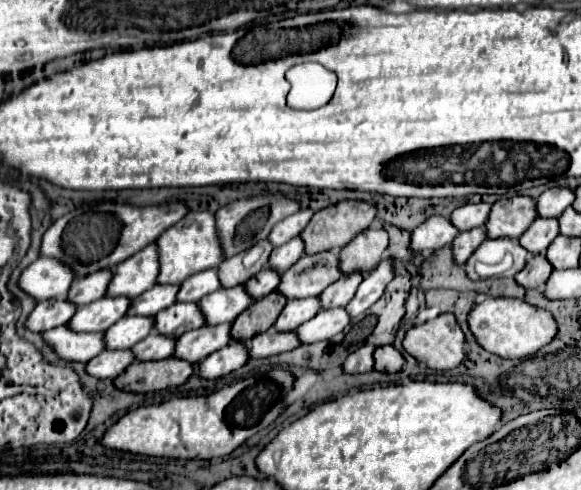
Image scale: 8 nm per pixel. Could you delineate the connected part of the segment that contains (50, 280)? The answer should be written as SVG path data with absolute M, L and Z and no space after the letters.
M37 258L29 268L23 270L19 278L21 290L31 294L35 300L49 298L67 298L69 286L75 280L71 266L63 264L57 258Z

